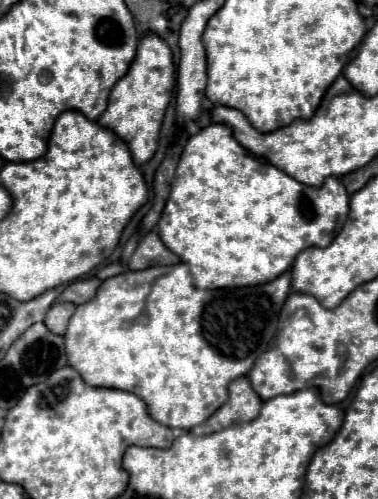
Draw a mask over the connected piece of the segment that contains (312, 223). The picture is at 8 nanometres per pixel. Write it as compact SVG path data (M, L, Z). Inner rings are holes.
M212 123L188 137L180 155L172 193L158 221L158 235L184 263L190 265L198 289L224 289L262 285L288 271L296 255L308 247L326 247L340 233L348 215L348 193L338 177L328 177L322 187L304 187L284 171L252 157L222 123Z

